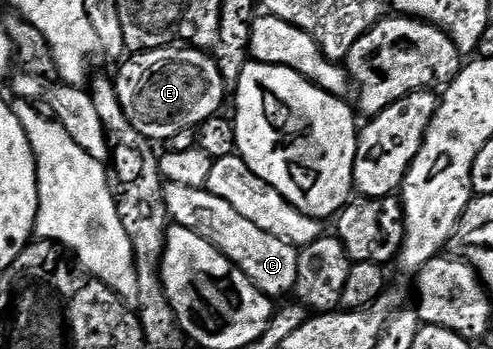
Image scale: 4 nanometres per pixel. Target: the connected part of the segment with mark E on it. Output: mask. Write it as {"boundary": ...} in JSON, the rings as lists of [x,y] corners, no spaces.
{"boundary":[[[182,43],[165,45],[162,49],[146,49],[143,53],[127,56],[122,63],[118,69],[118,77],[116,76],[114,81],[120,107],[123,108],[128,123],[151,142],[164,143],[172,135],[176,135],[176,131],[201,125],[204,119],[215,116],[221,110],[218,108],[221,107],[225,97],[227,100],[228,86],[220,75],[218,62],[205,49],[187,47]]]}

